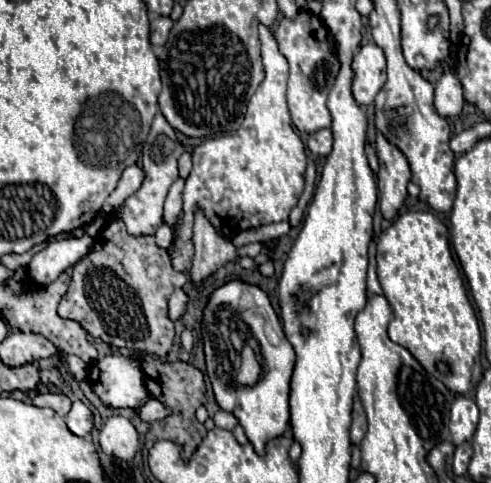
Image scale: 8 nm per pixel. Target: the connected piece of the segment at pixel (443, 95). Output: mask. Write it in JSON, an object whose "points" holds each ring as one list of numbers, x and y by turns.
{"points":[[446,72,436,84,436,94,434,94,434,108,440,116,458,116,464,106,464,96,462,96,462,84,460,80,452,74]]}

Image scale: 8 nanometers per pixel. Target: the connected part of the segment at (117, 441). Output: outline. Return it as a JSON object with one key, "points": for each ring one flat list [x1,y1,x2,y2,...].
{"points":[[112,416,100,430,100,446,106,454,120,460,132,460,140,442,138,432,130,420,122,416]]}

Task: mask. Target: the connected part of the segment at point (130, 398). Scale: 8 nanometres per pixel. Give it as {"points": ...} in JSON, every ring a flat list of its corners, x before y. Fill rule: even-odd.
{"points":[[110,354,110,356,104,356,98,362,94,362,90,368,90,374,88,374,88,382,90,382,92,390,100,396,100,400,112,408,138,408,140,404,144,404,150,398,150,394,146,392,146,386,144,386,144,374,142,374,138,360,126,358,122,354]]}

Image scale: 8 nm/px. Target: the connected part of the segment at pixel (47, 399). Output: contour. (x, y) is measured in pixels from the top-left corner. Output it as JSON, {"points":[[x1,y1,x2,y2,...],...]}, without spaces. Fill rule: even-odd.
{"points":[[50,392,48,394,36,394,32,398,32,404,40,406,40,408,52,408,60,416,66,416,68,410,70,410,70,406,72,406,72,402,70,402,68,396,64,396,64,394,50,394]]}

